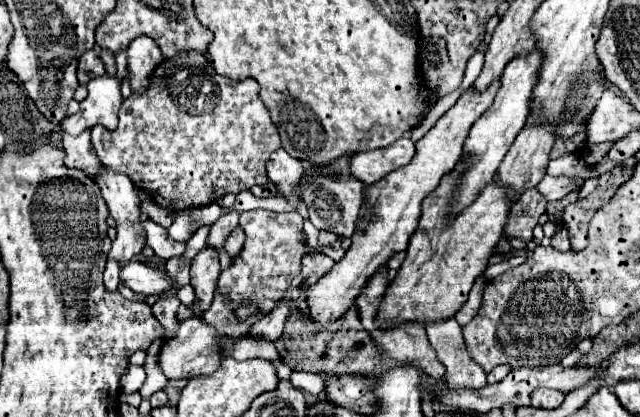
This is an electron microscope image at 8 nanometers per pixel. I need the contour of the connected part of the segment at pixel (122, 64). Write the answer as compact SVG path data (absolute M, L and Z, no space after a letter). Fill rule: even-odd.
M122 50L118 52L115 56L115 64L117 68L117 76L118 82L122 84L122 80L124 80L124 76L126 76L127 71L127 53L126 50Z

